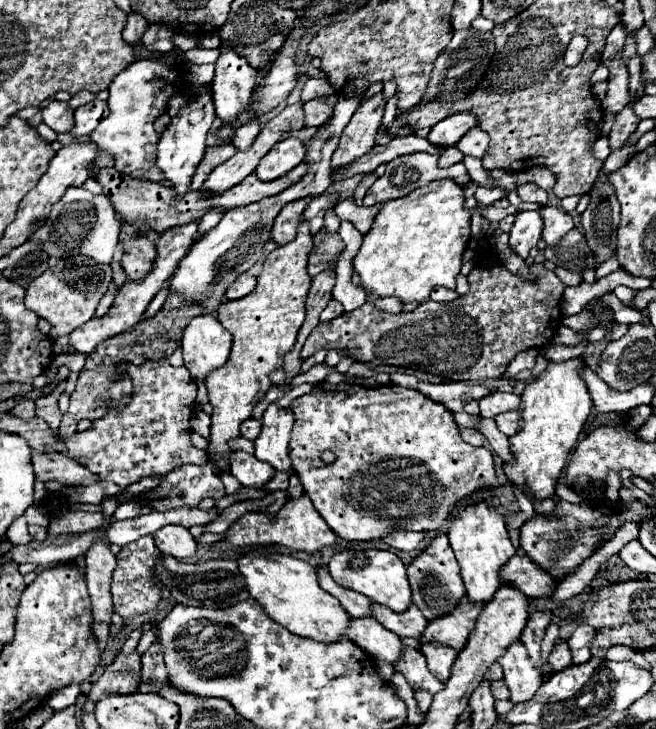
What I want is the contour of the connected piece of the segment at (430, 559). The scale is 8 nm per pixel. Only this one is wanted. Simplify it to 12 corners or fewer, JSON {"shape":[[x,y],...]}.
{"shape":[[446,533],[416,559],[416,607],[432,621],[464,597]]}

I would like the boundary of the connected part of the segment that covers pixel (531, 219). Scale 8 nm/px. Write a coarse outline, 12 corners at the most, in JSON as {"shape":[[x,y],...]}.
{"shape":[[538,211],[518,213],[508,245],[526,259],[542,233]]}

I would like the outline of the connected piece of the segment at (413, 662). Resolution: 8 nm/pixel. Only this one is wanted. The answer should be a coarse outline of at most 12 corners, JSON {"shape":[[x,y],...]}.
{"shape":[[402,647],[394,669],[412,689],[432,695],[444,689],[412,647]]}

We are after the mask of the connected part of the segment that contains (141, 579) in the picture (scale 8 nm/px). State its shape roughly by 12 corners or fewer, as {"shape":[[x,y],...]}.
{"shape":[[152,535],[120,549],[112,575],[114,611],[124,619],[160,601]]}

